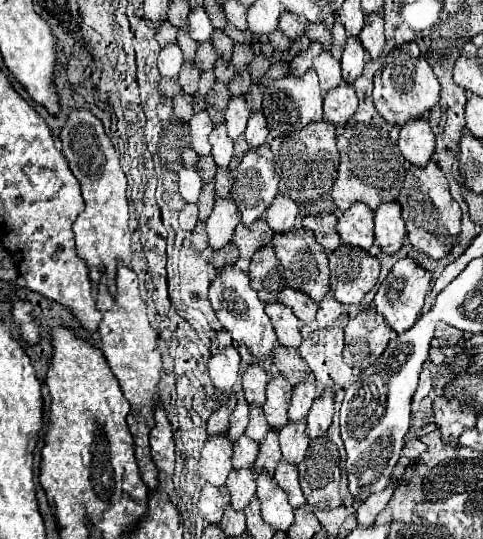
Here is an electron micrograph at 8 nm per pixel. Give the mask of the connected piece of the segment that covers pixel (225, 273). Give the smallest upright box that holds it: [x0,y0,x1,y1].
[209,266,277,360]

